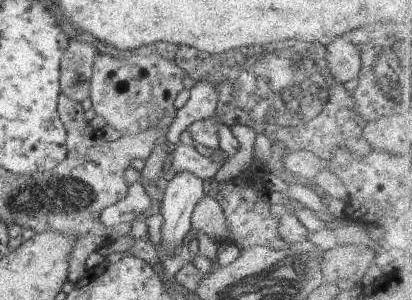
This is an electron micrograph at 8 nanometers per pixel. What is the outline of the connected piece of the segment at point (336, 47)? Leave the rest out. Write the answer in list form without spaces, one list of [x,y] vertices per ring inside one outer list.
[[[338,36],[326,43],[325,59],[331,76],[338,82],[348,82],[360,72],[360,52],[346,36]]]

